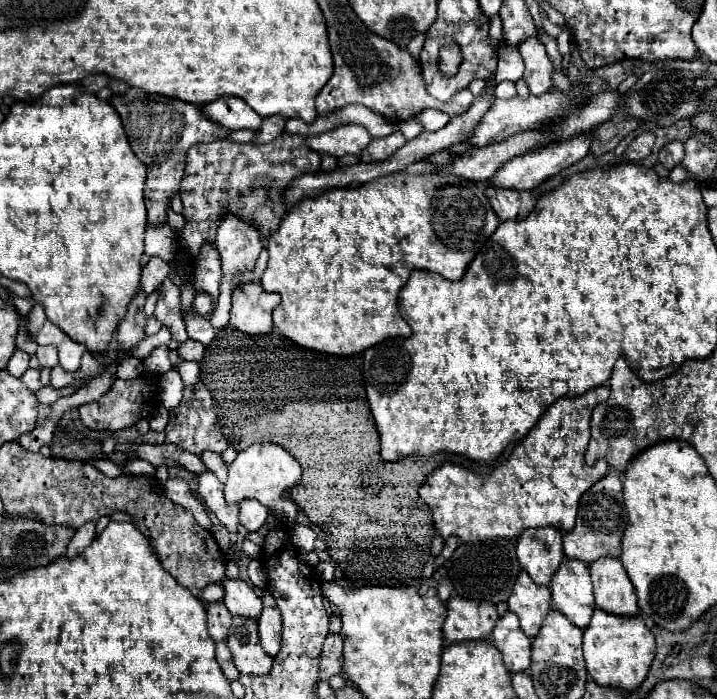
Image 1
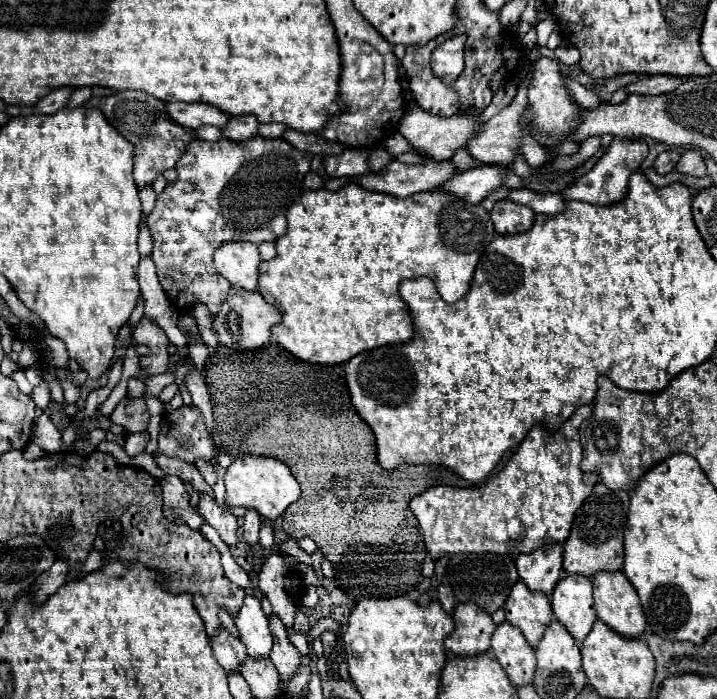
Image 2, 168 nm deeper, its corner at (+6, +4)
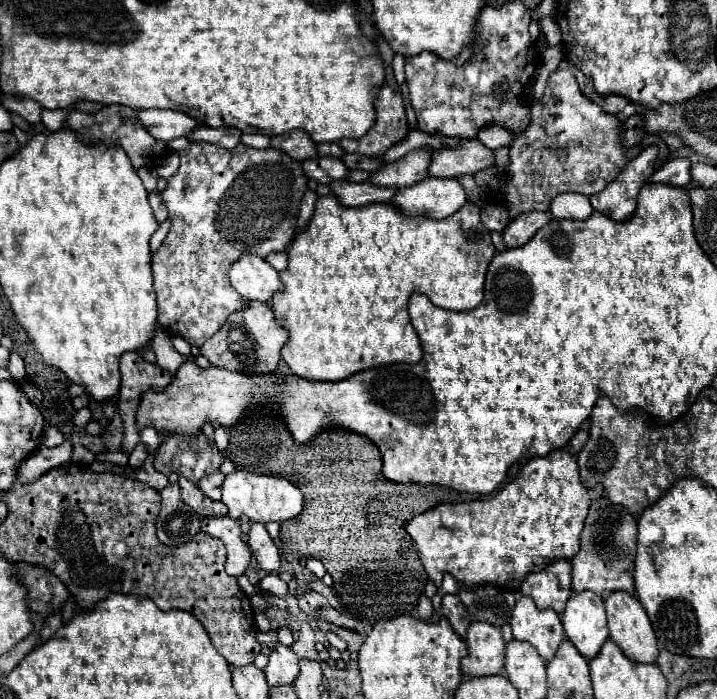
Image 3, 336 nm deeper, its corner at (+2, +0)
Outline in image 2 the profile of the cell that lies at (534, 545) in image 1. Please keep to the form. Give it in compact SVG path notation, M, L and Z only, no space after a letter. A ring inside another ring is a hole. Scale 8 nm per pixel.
M553 543L545 545L529 555L519 555L517 561L517 573L523 583L527 583L529 591L539 591L545 595L551 595L557 581L563 577L563 545Z

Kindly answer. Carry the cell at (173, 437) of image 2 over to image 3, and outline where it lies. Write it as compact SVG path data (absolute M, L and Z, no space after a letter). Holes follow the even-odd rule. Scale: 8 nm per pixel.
M197 433L195 437L167 437L159 447L153 465L159 473L179 473L197 483L203 473L217 471L221 461L223 455L217 445L209 443L205 433Z

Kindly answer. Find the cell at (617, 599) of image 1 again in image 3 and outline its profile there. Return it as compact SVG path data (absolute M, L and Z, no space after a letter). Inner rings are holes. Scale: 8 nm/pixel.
M611 591L605 595L603 601L605 601L605 611L607 611L607 621L609 621L609 637L623 649L623 653L631 661L655 663L655 657L659 653L657 637L653 633L651 621L647 617L643 605L639 605L639 599L627 591Z

